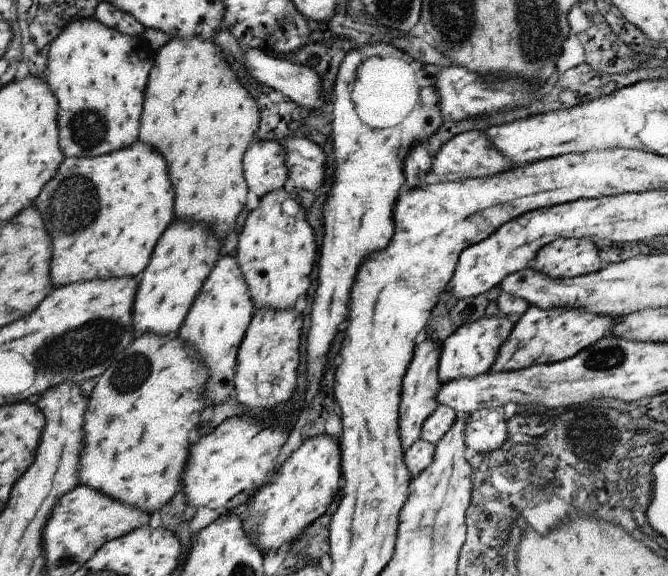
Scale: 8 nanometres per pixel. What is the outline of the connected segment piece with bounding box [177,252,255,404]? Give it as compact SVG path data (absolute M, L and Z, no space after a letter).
M235 252L225 254L221 260L217 260L217 266L209 272L197 300L193 302L189 314L185 316L185 322L177 330L177 336L185 344L191 344L201 354L201 360L209 368L211 374L207 382L209 392L205 392L209 402L217 404L229 398L229 390L235 386L233 380L237 368L237 352L253 320L253 314L255 314L255 304L249 294L249 284L245 282L245 276L235 258Z

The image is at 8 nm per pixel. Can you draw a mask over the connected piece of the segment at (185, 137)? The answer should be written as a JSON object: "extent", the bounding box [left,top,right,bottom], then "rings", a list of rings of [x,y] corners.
{"extent":[141,36,259,236],"rings":[[[201,36],[173,38],[157,50],[145,88],[141,140],[149,140],[153,148],[161,148],[175,192],[175,218],[201,220],[213,228],[215,236],[229,234],[229,230],[223,226],[233,226],[233,220],[241,212],[243,202],[247,202],[245,194],[249,186],[245,186],[243,156],[251,148],[257,124],[259,114],[255,100],[243,90],[235,72],[219,56],[219,48],[213,42],[205,42]]]}

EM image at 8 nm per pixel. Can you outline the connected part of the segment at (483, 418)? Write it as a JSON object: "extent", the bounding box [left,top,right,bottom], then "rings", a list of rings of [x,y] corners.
{"extent":[467,408,505,454],"rings":[[[485,408],[469,414],[467,446],[471,454],[487,454],[505,442],[505,418],[501,408]]]}

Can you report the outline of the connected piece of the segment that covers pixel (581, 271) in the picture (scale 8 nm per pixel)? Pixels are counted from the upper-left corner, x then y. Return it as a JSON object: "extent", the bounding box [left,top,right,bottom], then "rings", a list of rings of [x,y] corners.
{"extent":[529,238,599,280],"rings":[[[561,238],[541,248],[529,262],[529,268],[551,280],[573,280],[595,274],[599,270],[599,256],[597,248],[587,240]]]}

